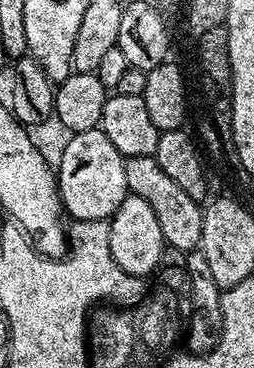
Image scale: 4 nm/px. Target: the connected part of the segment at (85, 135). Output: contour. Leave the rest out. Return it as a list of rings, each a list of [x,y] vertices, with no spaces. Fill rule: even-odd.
[[[99,127],[73,133],[67,139],[60,153],[60,169],[58,165],[55,170],[60,204],[72,221],[108,221],[130,196],[126,187],[126,159]]]

